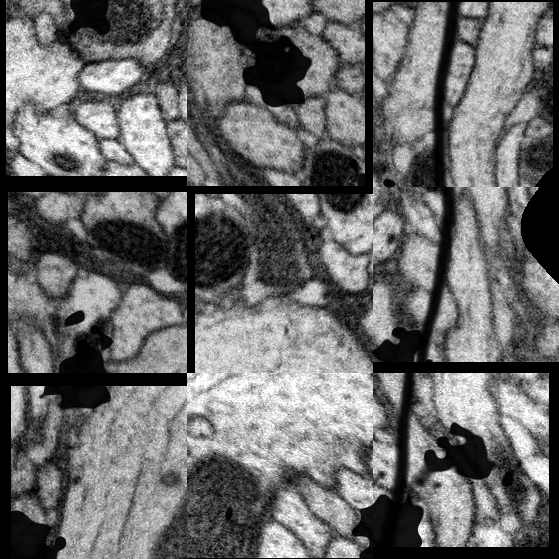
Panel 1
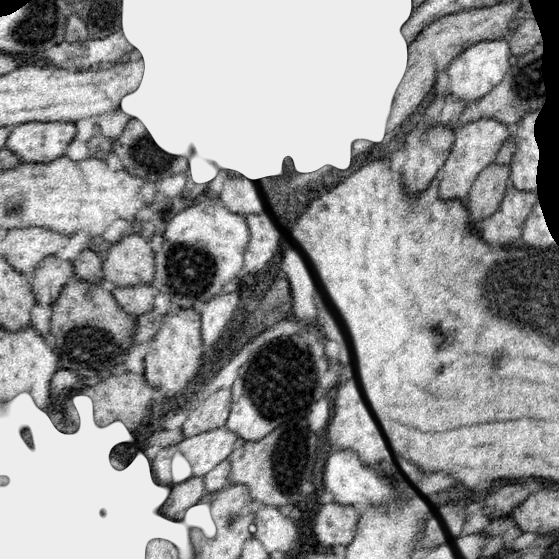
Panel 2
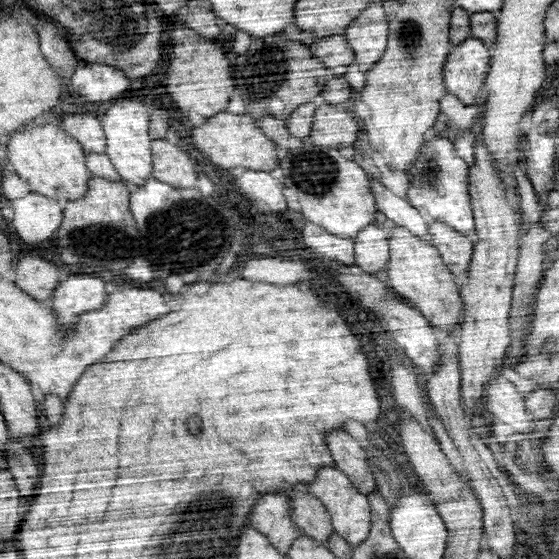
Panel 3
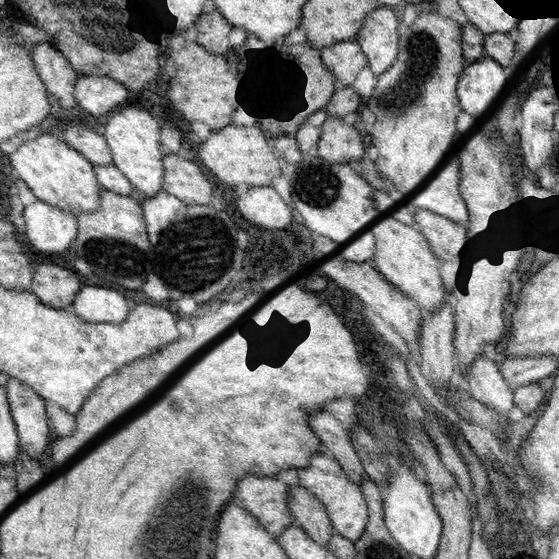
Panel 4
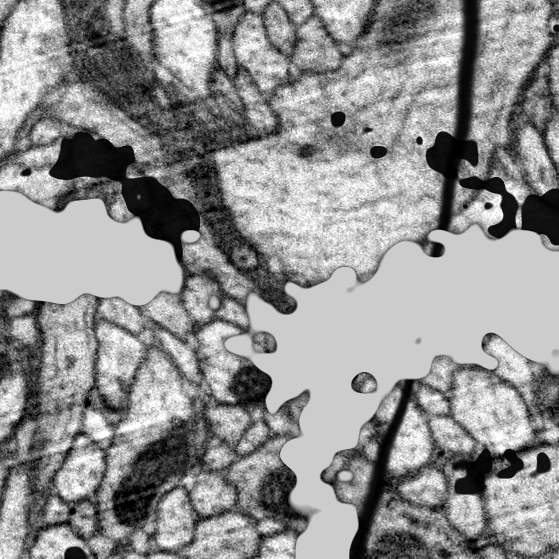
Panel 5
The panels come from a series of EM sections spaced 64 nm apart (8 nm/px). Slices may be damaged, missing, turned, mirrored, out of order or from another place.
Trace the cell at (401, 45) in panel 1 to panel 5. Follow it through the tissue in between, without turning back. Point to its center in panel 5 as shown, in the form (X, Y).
(176, 519)

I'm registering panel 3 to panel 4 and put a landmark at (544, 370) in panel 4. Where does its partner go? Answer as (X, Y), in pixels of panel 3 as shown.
(550, 374)

